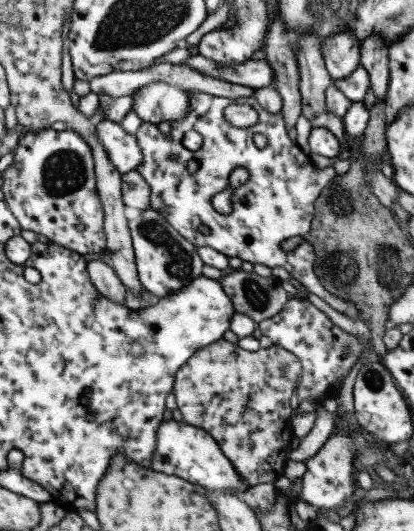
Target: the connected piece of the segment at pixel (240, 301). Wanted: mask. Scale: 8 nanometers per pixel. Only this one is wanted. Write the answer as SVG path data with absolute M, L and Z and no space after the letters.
M238 269L219 281L231 299L234 312L245 314L256 323L277 314L290 297L275 278L259 276L253 271Z

